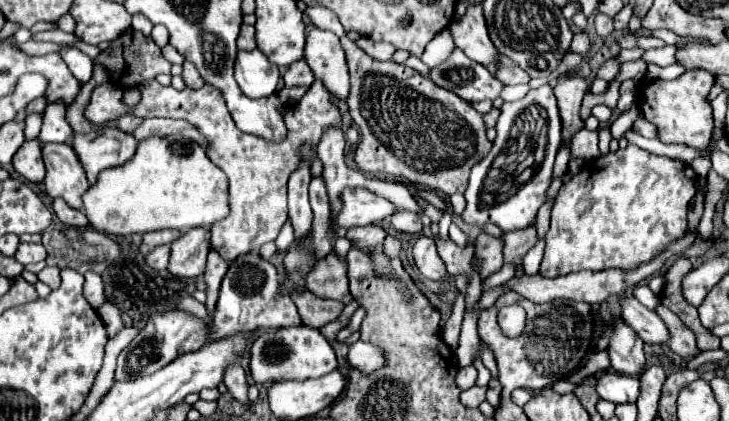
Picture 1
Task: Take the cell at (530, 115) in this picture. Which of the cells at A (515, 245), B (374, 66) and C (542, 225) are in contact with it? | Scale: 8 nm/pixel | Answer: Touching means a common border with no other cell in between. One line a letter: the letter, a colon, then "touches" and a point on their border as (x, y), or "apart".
A: touches (519, 227)
B: touches (474, 165)
C: touches (537, 212)

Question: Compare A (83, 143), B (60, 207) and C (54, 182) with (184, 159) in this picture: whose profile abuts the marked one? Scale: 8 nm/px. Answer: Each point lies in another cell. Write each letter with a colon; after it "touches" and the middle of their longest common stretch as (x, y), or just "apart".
A: touches (117, 166)
B: touches (86, 216)
C: touches (83, 196)

